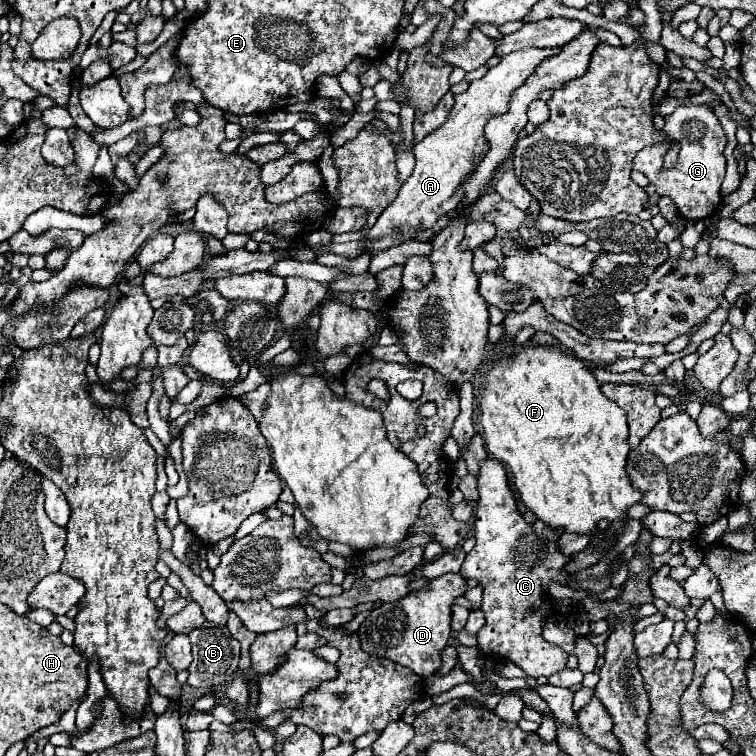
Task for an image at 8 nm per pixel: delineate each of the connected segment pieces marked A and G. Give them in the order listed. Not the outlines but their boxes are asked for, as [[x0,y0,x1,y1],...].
[[367,48,561,254],[633,106,725,220]]

